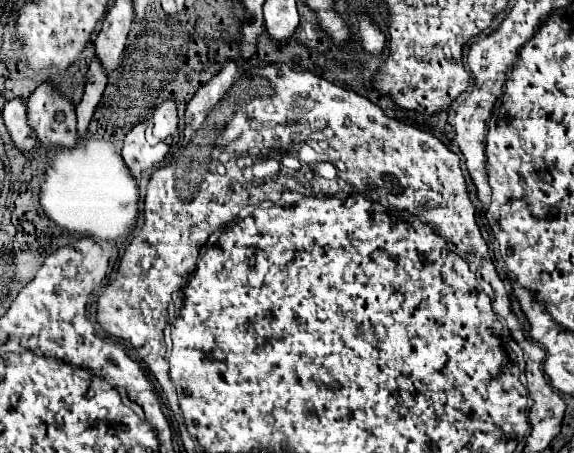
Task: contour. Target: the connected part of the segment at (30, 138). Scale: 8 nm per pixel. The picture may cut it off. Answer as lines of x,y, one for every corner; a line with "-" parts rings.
13,98
3,108
3,120
5,126
13,138
13,142
23,150
29,152
37,144
37,136
29,126
27,120
27,100
25,98

